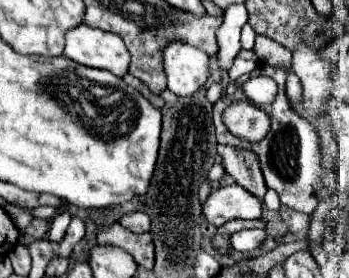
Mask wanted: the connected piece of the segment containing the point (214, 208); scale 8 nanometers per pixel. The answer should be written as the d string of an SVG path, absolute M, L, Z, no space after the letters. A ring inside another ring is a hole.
M240 185L230 187L218 187L212 189L208 199L202 205L202 213L206 221L220 227L230 219L242 217L242 219L260 219L262 203L252 193L248 193Z

